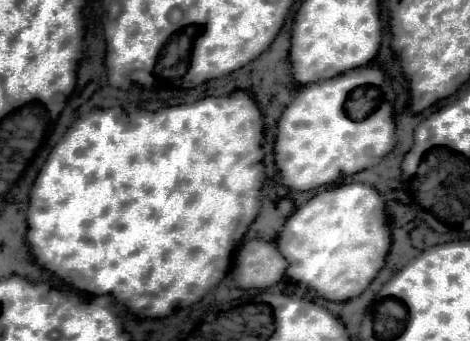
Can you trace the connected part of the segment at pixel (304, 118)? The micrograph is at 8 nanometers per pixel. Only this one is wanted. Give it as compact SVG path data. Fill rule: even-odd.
M367 68L349 70L337 78L305 86L283 110L277 122L275 166L287 188L309 192L319 186L333 184L339 178L365 170L373 158L381 158L393 150L395 122L389 96L385 96L385 100L381 100L383 104L379 102L379 106L363 120L351 120L345 114L343 104L357 86L369 86Z

